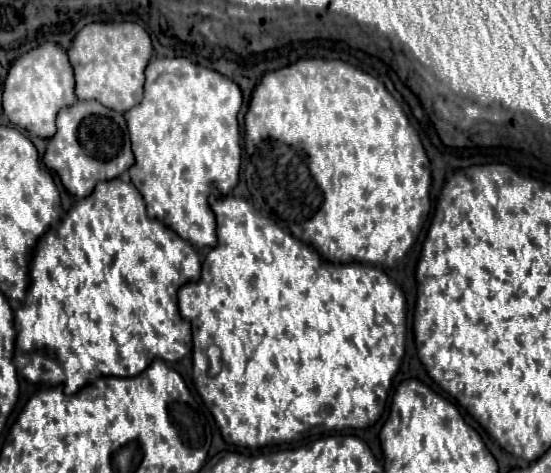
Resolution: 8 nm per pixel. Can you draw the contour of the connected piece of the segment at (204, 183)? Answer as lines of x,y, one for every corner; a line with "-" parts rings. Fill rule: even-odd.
185,57
151,59
145,69
147,81
139,105
125,113
135,163
129,167
131,183
145,199
147,215
161,219
195,247
213,247
217,243
213,211
209,211
209,195
227,195
239,179
241,147
237,113
241,109
241,89
225,75
201,67

